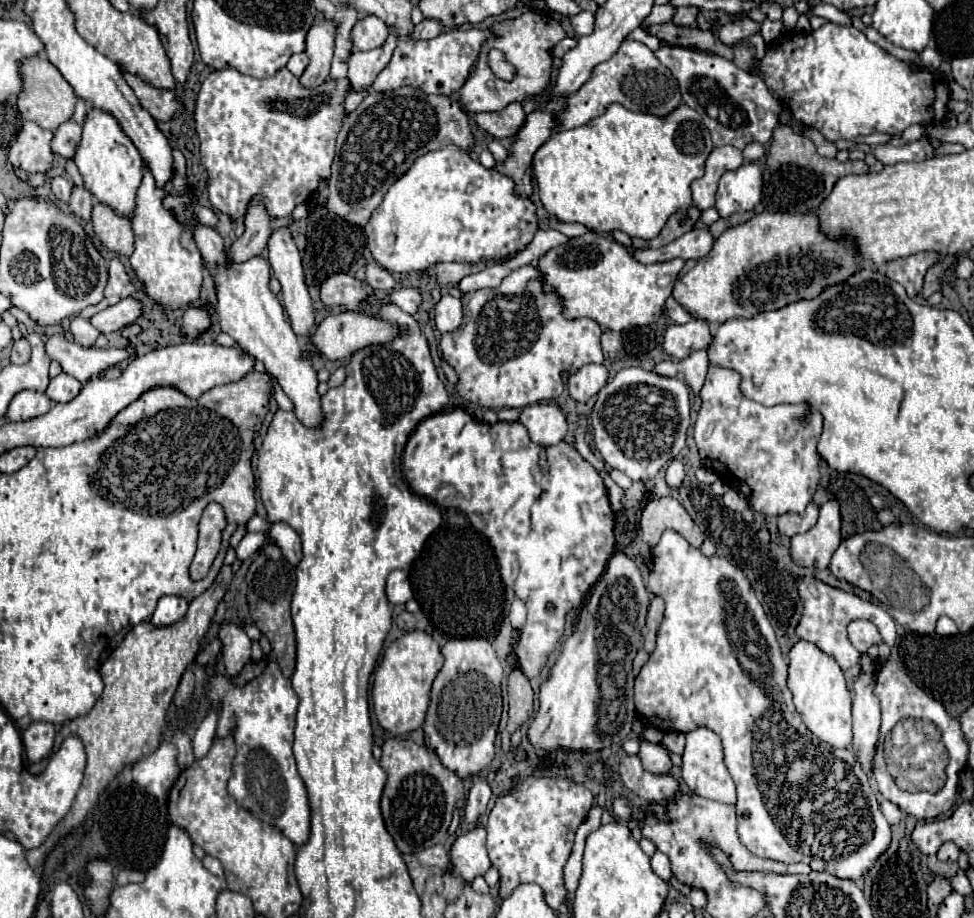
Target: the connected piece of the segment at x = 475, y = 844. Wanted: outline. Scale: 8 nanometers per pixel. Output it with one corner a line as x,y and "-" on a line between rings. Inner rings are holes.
479,824
471,826
469,832
463,832
453,842
449,854
449,872
463,882
471,884
477,876
483,876
491,868
491,860
485,848
487,830

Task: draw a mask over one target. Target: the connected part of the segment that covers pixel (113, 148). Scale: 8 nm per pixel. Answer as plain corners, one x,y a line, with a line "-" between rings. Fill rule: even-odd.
89,108
83,122
83,136
75,152
75,164
83,176
85,188
117,214
133,214
135,192
141,184
141,154
131,138
121,130
117,118
105,110

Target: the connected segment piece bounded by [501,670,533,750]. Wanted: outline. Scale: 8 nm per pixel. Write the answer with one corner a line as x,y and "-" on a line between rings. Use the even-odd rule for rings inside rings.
513,670
507,680
509,692
509,722
501,734
503,750
509,750
509,736
525,724
533,714
533,690
521,670

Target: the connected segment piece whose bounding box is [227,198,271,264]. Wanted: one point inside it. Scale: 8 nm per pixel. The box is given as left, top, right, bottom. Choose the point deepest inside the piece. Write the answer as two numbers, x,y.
254,239

